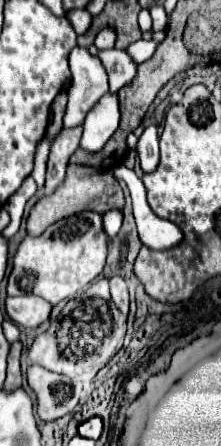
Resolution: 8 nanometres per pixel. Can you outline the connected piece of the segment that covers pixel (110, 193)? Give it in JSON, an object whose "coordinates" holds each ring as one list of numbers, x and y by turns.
{"coordinates":[[70,164,68,172,66,172,66,180,62,182,62,186,54,194,40,198,36,202,36,206,30,210,28,234,30,236,40,236,54,222,58,222,62,218,68,218,72,214,84,212,84,210,94,210,98,214,104,214,106,210,112,210,112,208,122,210,122,206,124,206,124,194,122,194,122,188,120,188,112,170]]}

